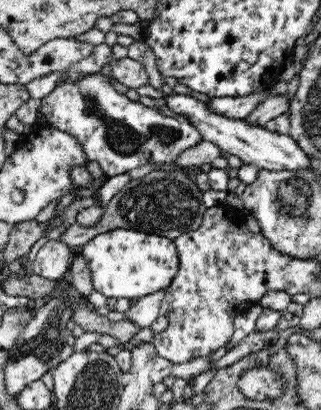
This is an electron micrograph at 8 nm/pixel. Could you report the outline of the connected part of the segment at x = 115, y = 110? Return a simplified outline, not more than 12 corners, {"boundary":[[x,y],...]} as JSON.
{"boundary":[[101,72],[37,110],[111,180],[175,164],[190,123],[128,99]]}

